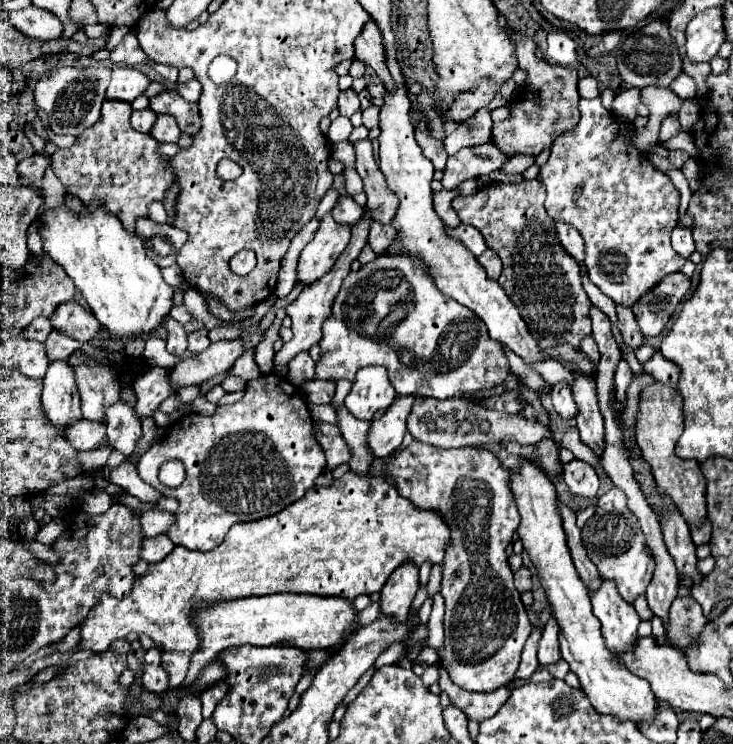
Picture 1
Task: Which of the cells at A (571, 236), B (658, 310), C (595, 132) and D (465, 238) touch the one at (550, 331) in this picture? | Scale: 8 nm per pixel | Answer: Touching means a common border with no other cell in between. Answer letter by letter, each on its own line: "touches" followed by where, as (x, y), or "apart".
A: touches (563, 247)
B: apart
C: touches (545, 199)
D: touches (478, 231)

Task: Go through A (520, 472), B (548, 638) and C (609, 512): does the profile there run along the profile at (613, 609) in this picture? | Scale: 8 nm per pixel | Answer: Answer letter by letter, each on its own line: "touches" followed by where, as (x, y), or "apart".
A: touches (600, 626)
B: apart
C: touches (617, 592)

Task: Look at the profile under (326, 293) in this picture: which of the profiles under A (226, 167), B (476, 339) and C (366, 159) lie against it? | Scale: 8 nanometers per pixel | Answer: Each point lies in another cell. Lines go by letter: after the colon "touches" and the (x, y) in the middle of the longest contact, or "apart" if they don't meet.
A: apart
B: touches (331, 308)
C: touches (369, 216)

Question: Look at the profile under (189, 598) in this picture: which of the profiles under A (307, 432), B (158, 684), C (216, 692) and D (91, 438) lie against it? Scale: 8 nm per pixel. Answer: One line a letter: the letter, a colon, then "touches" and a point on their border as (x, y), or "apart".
A: touches (244, 522)
B: touches (163, 665)
C: apart
D: apart

